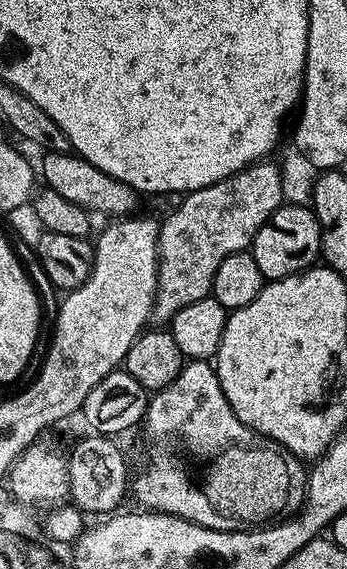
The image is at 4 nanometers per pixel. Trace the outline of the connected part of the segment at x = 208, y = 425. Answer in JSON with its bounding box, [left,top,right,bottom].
[132,360,307,530]

